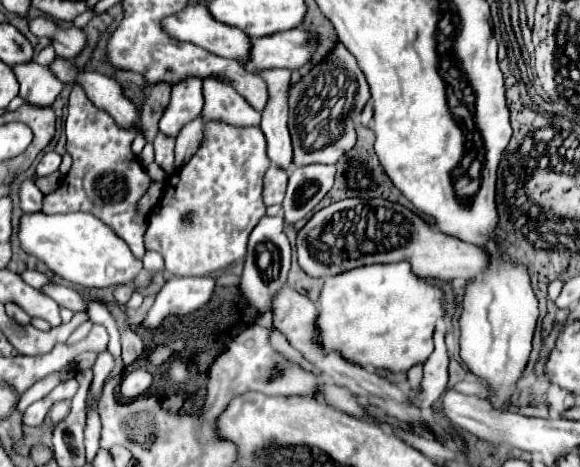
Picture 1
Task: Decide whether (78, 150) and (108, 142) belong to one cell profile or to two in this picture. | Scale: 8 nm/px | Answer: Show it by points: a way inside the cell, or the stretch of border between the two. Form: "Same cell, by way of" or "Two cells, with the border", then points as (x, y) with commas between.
Same cell, by way of (101, 157)

